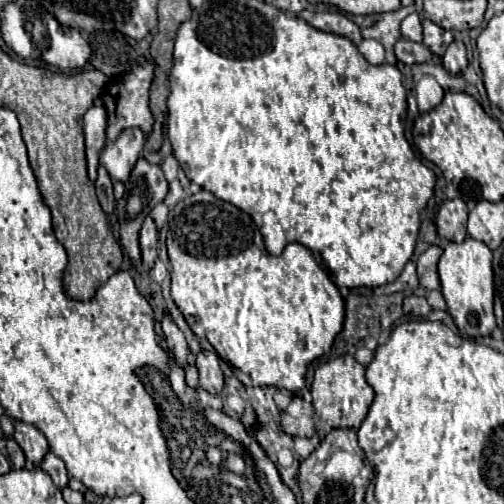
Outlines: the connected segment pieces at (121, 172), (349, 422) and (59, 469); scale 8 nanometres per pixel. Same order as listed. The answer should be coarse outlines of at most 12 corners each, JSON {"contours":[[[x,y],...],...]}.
{"contours":[[[124,129],[100,163],[126,183],[142,153],[140,129]],[[352,355],[316,367],[318,435],[360,429],[374,401]],[[46,453],[40,469],[58,489],[68,485],[66,465],[54,453]]]}

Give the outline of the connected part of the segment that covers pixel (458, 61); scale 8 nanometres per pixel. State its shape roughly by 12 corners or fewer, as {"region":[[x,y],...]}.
{"region":[[454,39],[442,55],[450,75],[460,75],[468,65],[464,43]]}

